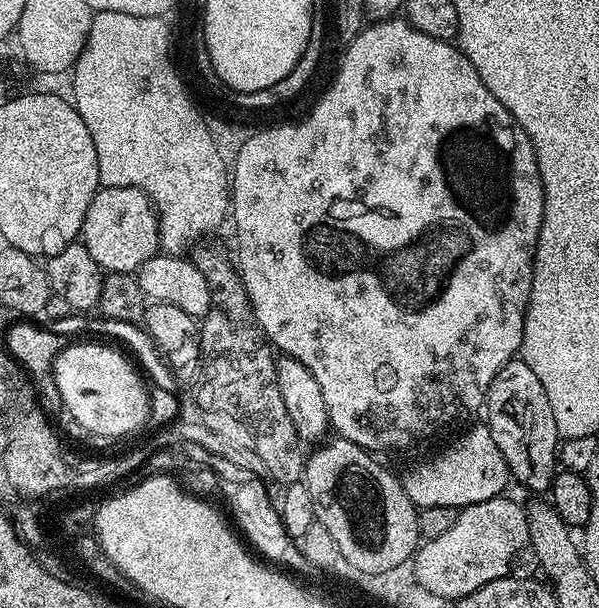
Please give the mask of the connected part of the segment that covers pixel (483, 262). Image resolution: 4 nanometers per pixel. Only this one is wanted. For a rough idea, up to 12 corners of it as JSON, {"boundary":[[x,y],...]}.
{"boundary":[[364,25],[243,146],[237,269],[330,429],[520,353],[543,185],[458,45]]}

